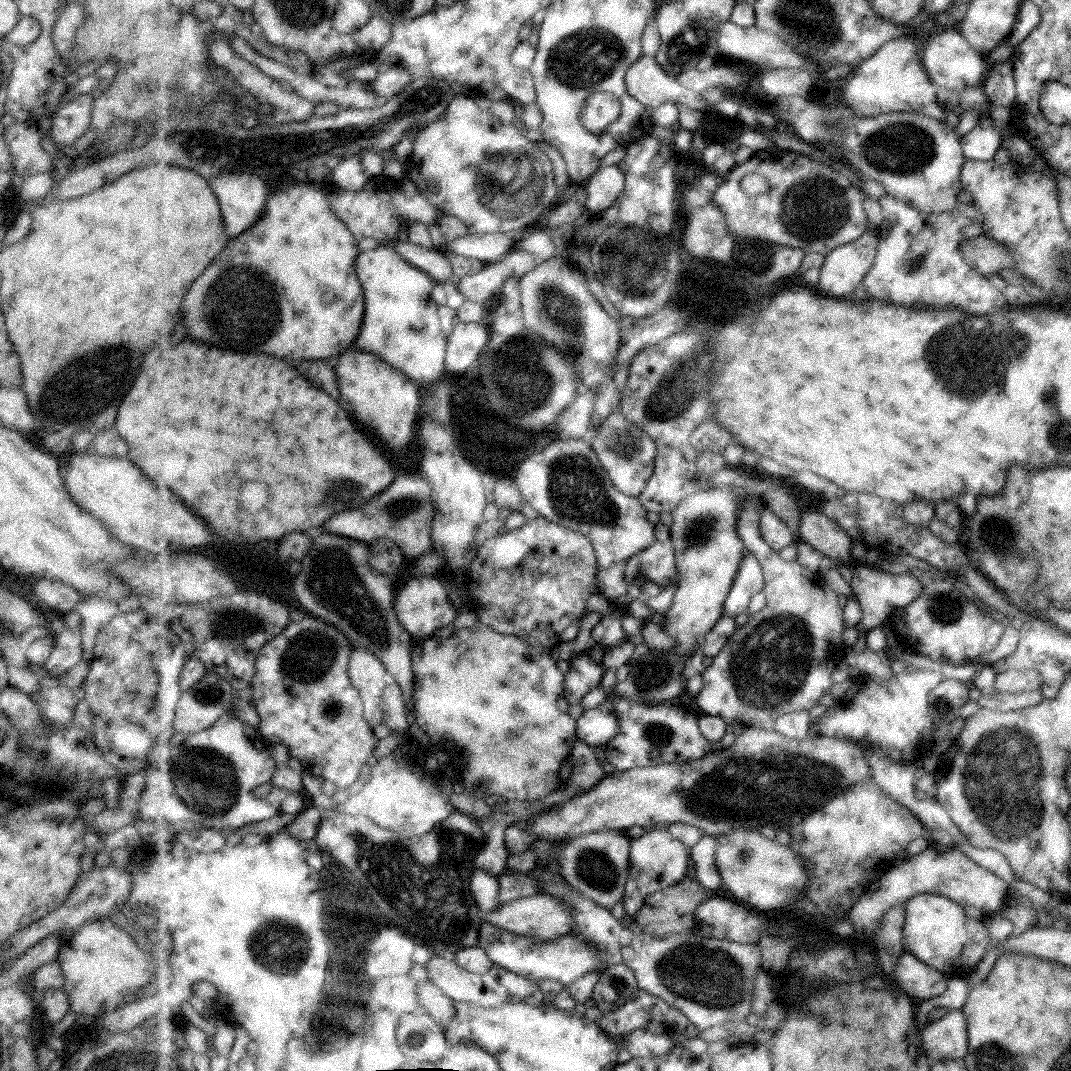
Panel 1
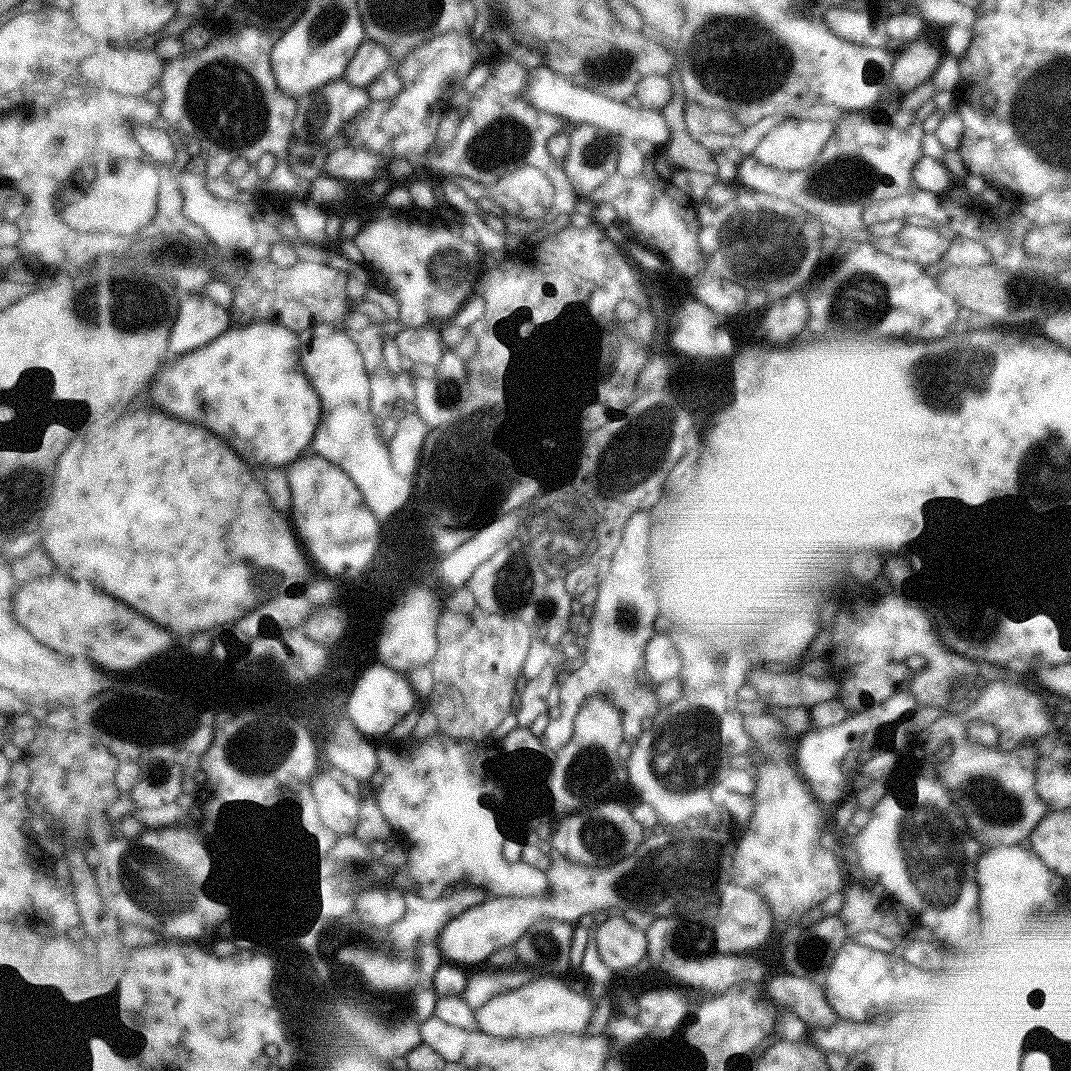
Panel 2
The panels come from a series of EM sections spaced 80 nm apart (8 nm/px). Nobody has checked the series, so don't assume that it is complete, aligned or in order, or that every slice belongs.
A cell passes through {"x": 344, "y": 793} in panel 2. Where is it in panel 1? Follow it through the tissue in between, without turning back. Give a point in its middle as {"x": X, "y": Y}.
{"x": 371, "y": 676}

